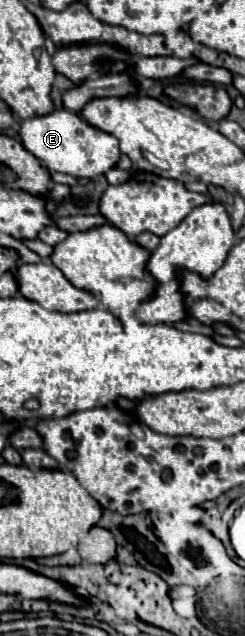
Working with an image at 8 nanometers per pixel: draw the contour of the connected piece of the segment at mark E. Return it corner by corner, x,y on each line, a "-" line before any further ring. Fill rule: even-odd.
53,110
47,116
19,120
19,138
25,150
43,162
41,166
71,174
75,178
93,178
105,174
119,160
119,142
113,134
89,126
77,114
67,110

